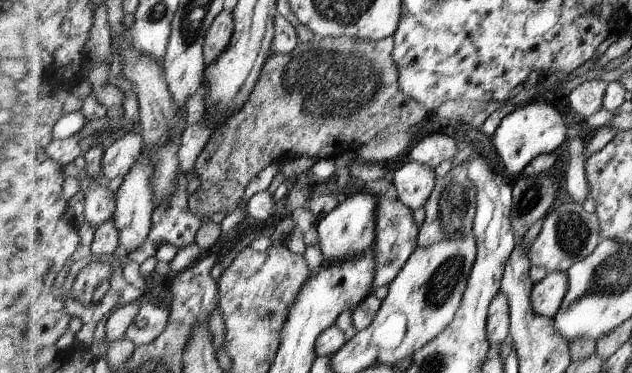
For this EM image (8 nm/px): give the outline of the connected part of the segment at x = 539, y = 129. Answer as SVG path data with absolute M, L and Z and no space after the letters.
M548 100L530 102L506 115L492 138L507 175L514 173L516 176L516 173L520 173L534 157L538 157L540 153L552 153L564 143L566 139L564 115L558 113L552 105L548 105Z

